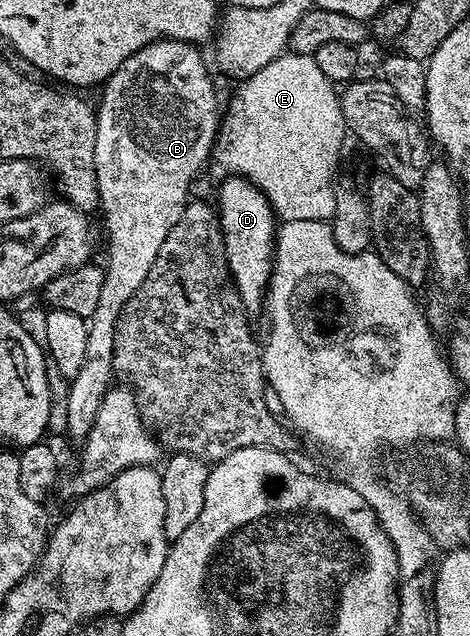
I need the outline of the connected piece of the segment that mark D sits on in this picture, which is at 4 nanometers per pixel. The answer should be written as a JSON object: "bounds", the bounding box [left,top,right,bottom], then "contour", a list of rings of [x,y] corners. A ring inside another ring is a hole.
{"bounds":[218,177,278,313],"contour":[[[229,177],[223,180],[219,187],[218,218],[220,231],[224,235],[228,270],[236,280],[236,288],[245,311],[255,313],[266,303],[268,282],[272,276],[272,261],[276,253],[278,220],[272,212],[268,198],[249,179]]]}

